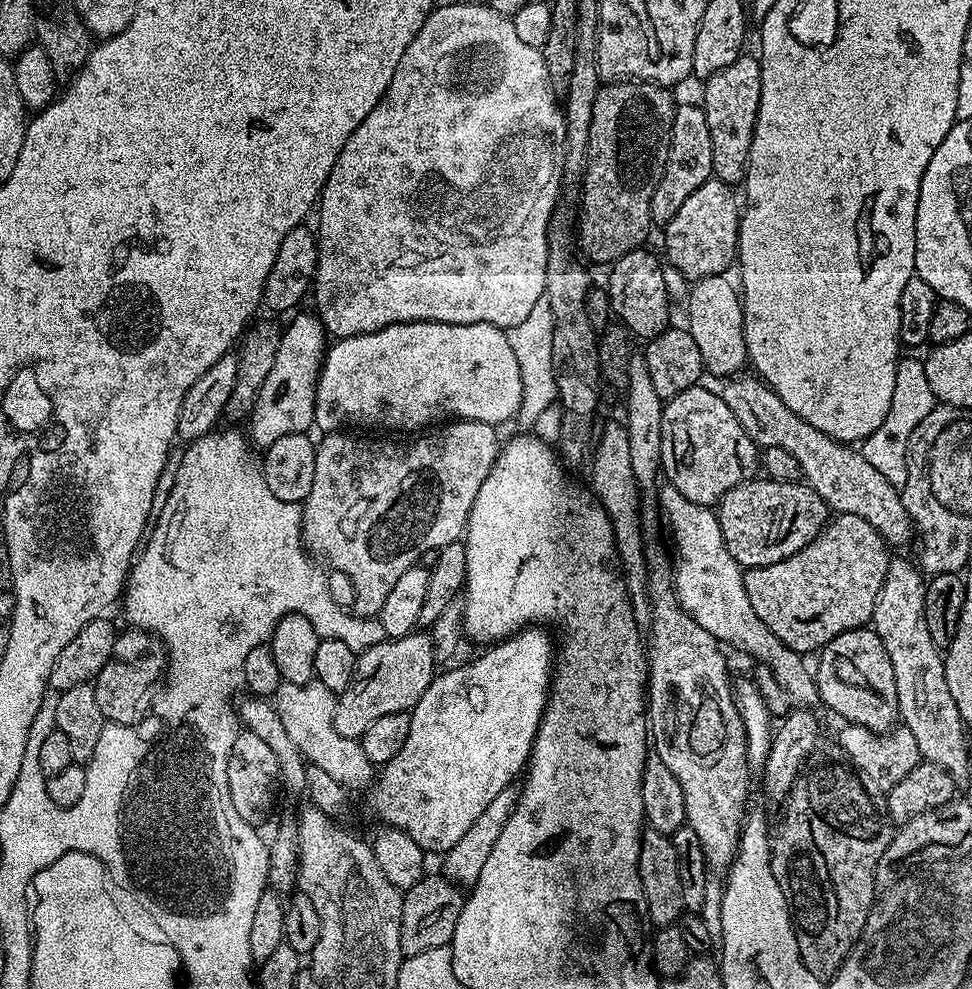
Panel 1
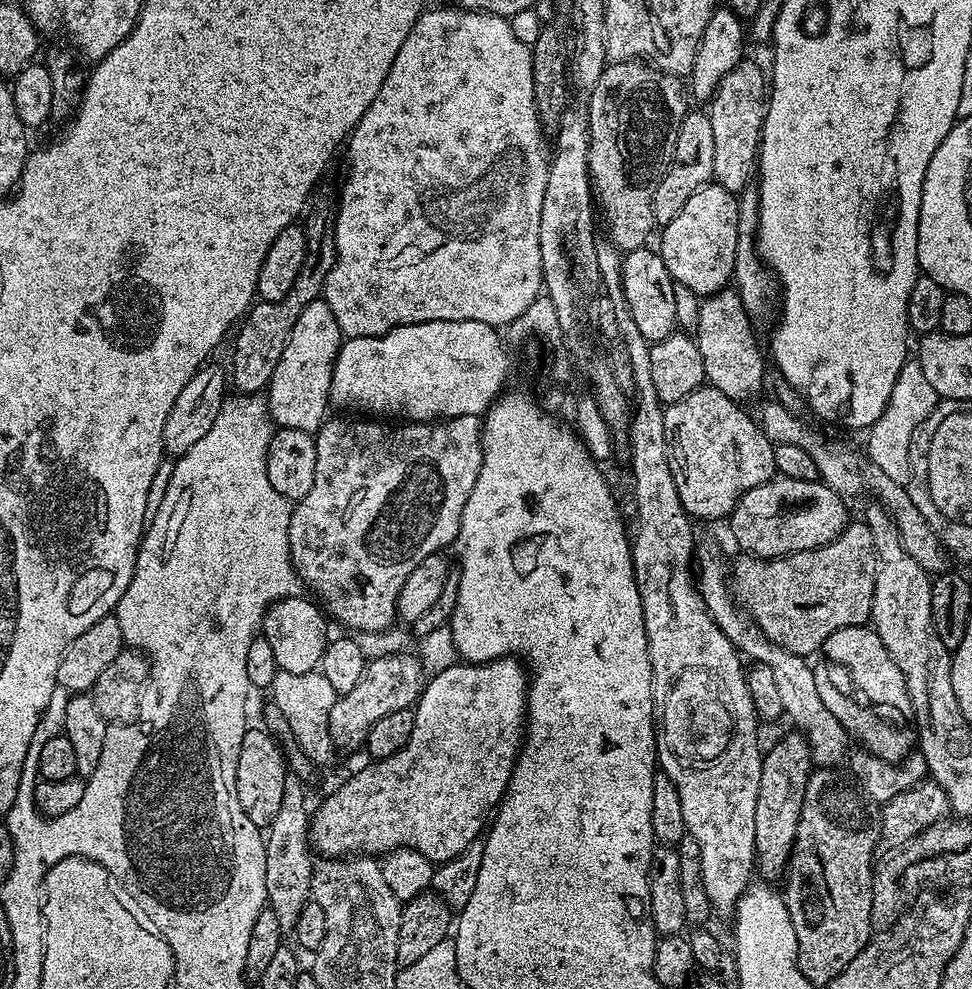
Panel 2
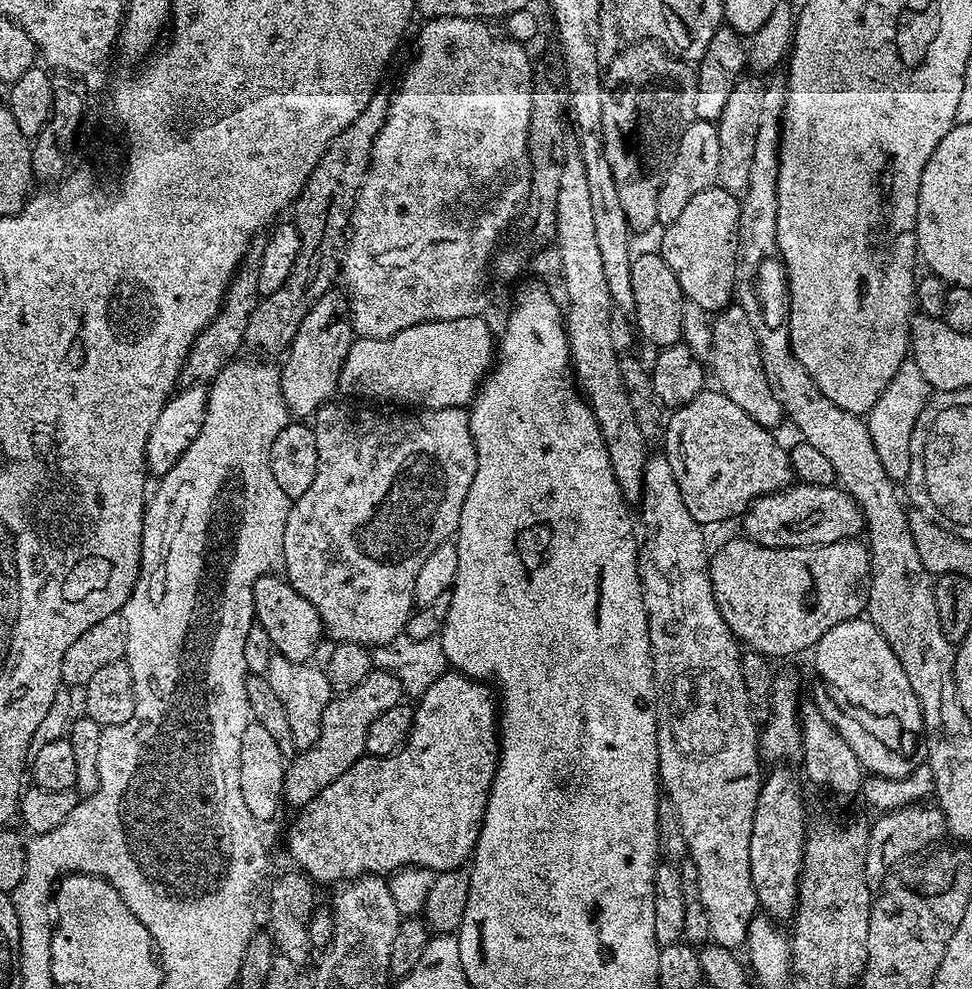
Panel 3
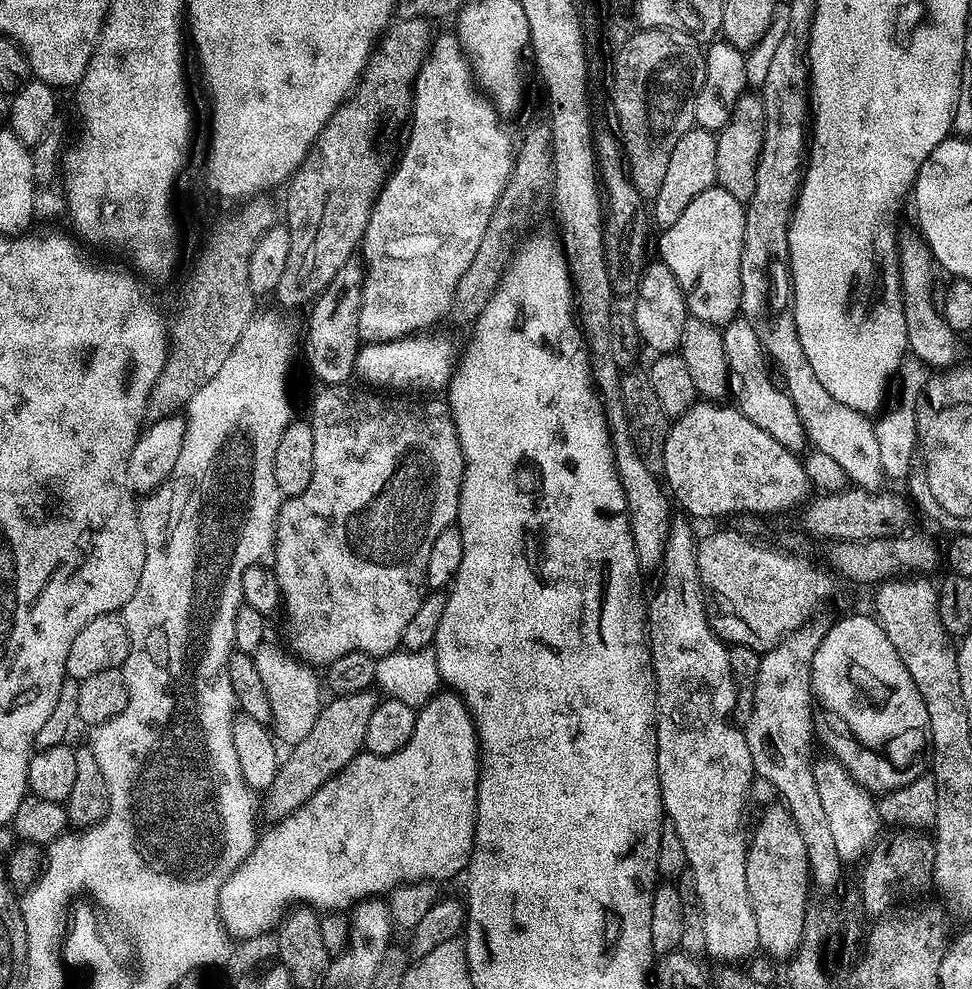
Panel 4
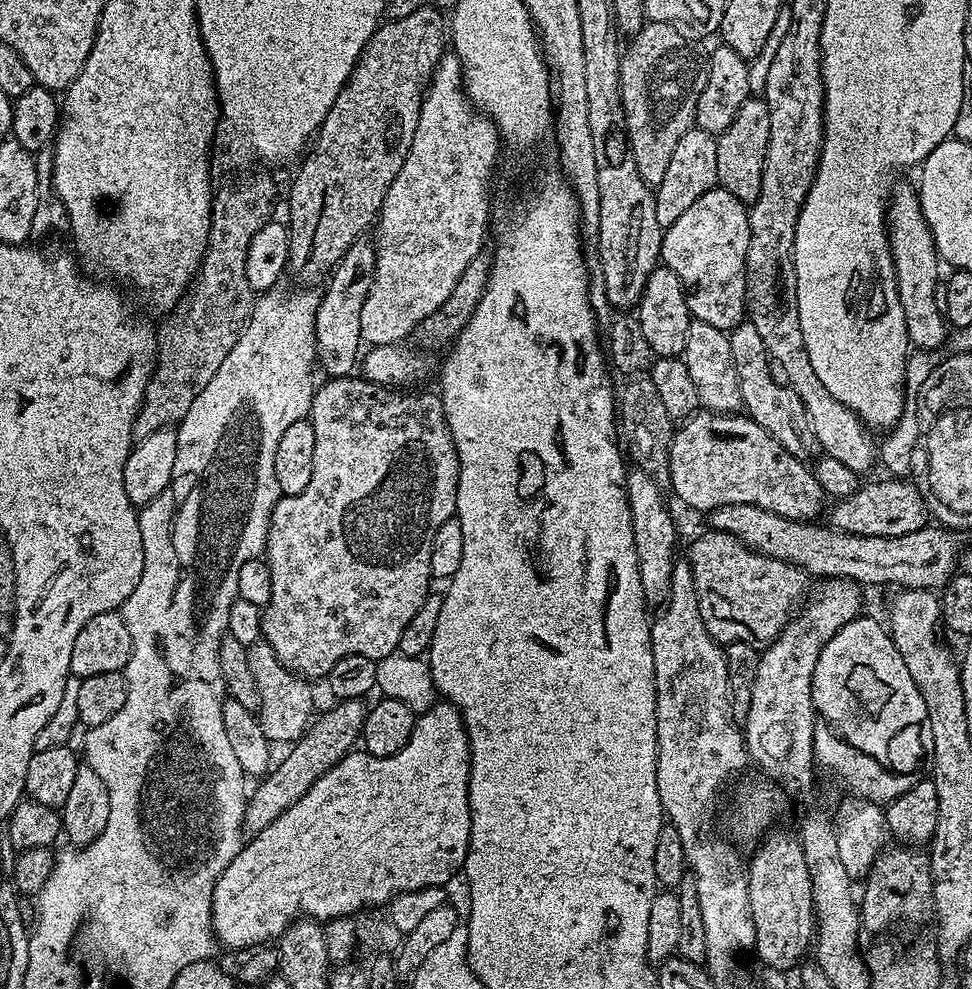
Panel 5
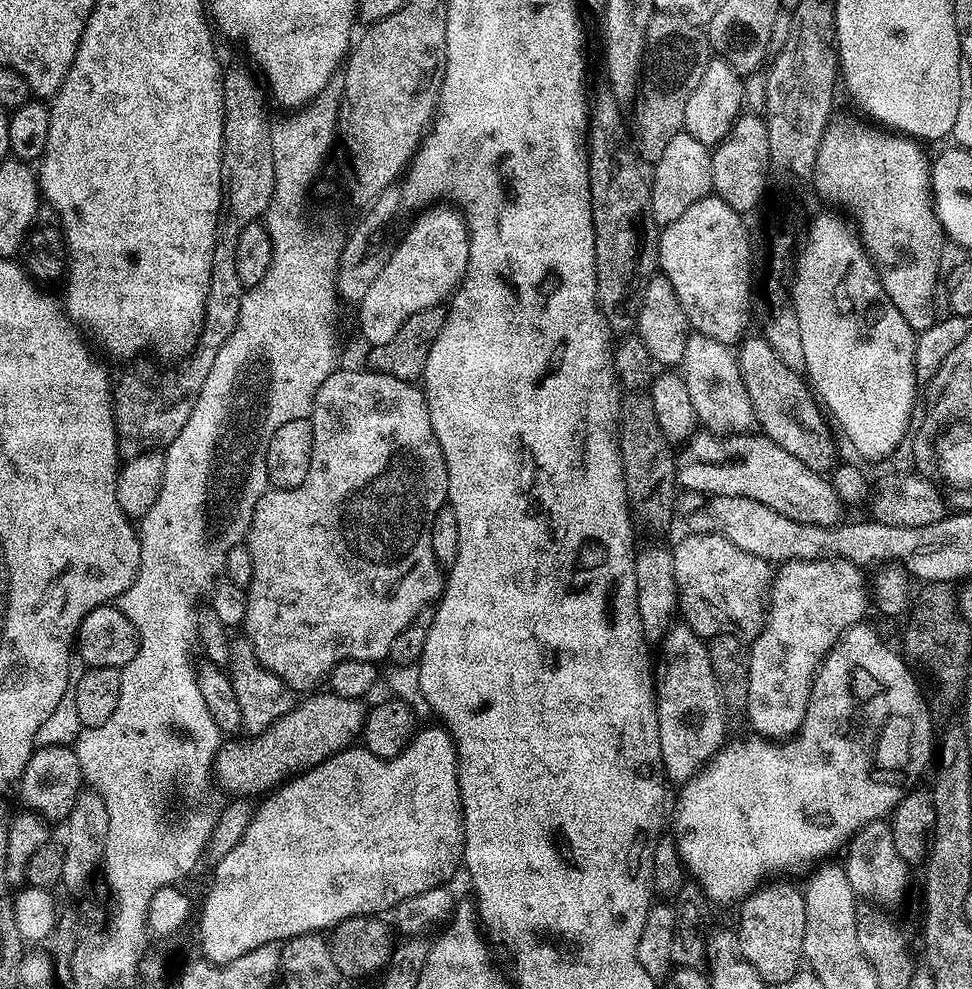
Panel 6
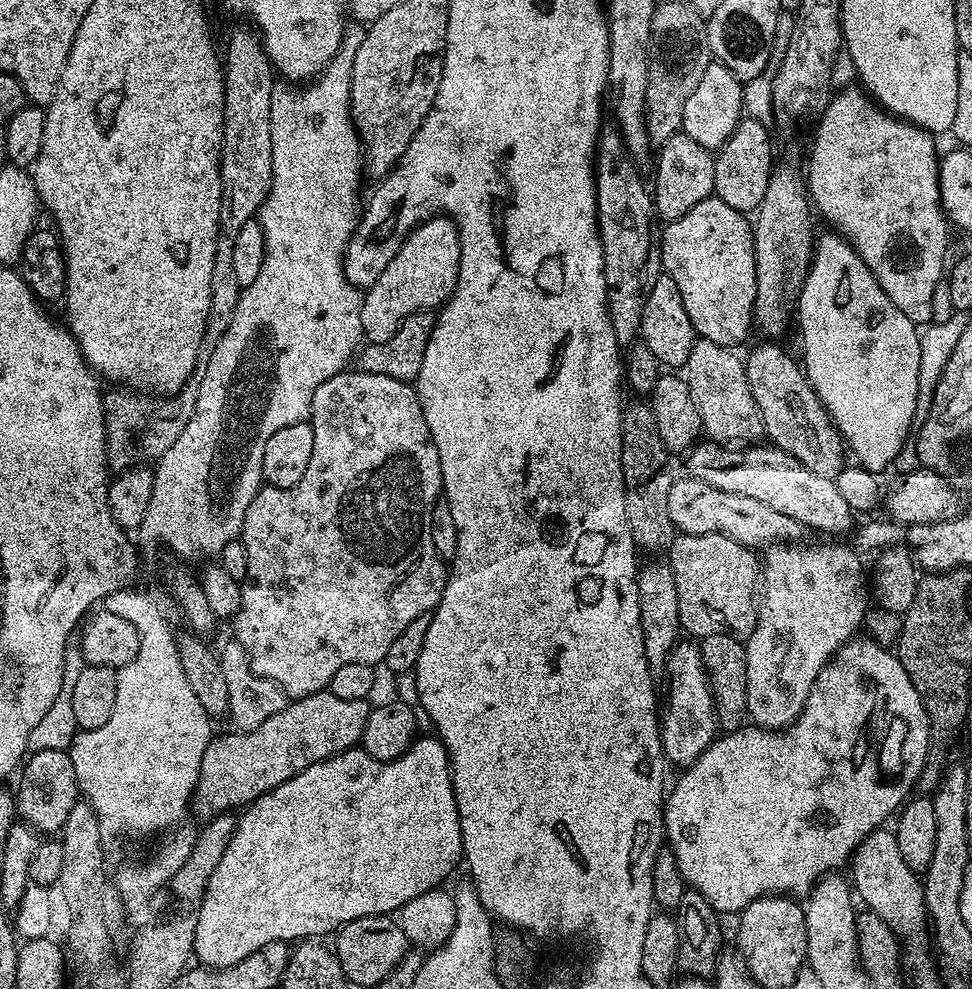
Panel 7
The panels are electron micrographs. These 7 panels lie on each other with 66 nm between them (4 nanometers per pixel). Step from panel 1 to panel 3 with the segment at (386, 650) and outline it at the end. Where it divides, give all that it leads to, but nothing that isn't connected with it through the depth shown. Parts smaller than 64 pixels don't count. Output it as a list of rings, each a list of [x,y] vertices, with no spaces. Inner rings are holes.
[[[374,670],[354,690],[333,695],[332,701],[322,714],[322,726],[315,744],[311,748],[297,751],[292,760],[287,761],[284,769],[284,799],[293,810],[305,808],[334,778],[342,778],[346,770],[354,766],[361,756],[365,755],[366,730],[378,714],[390,710],[390,706],[401,703],[405,699],[404,687],[397,676],[391,672]]]

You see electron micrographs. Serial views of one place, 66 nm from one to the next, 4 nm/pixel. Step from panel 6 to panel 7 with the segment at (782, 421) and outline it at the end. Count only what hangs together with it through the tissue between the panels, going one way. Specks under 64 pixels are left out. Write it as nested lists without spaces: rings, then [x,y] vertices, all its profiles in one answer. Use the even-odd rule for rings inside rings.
[[[764,342],[753,350],[744,360],[746,378],[750,382],[750,394],[754,394],[754,402],[760,411],[760,420],[764,424],[764,436],[767,437],[775,447],[782,449],[786,454],[798,458],[806,470],[814,470],[821,478],[836,479],[836,475],[846,466],[846,445],[843,436],[836,428],[830,413],[824,409],[824,404],[818,398],[818,394],[812,389],[808,380],[808,373],[803,367],[786,352],[779,348],[779,343]]]

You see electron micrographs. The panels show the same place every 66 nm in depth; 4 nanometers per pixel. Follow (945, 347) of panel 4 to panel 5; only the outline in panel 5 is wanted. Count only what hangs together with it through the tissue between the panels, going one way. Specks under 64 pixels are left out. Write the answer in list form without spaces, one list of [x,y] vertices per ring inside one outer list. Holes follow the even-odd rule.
[[[897,187],[893,191],[886,213],[886,231],[892,251],[892,265],[896,271],[896,289],[906,314],[906,334],[917,349],[933,350],[946,340],[946,321],[935,305],[935,290],[941,279],[942,261],[930,234],[930,226],[920,209],[920,197],[913,189],[911,192],[908,188]]]

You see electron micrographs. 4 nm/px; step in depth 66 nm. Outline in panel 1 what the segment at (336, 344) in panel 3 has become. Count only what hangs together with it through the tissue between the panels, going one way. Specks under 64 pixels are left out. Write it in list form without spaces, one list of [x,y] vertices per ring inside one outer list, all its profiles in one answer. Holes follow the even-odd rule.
[[[297,311],[291,317],[293,320],[288,325],[283,325],[278,342],[278,354],[274,354],[274,366],[270,366],[266,382],[262,382],[262,390],[254,402],[252,415],[246,424],[246,432],[251,443],[255,447],[257,444],[260,450],[267,450],[274,442],[278,442],[278,438],[286,434],[307,433],[308,427],[311,429],[316,422],[316,387],[330,337],[324,331],[324,324],[319,316],[311,311],[304,311]]]

